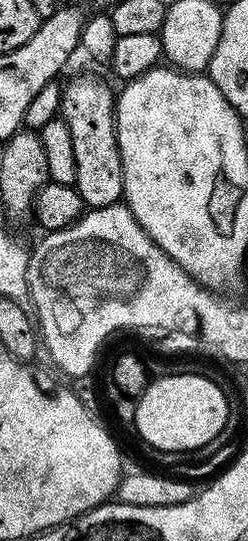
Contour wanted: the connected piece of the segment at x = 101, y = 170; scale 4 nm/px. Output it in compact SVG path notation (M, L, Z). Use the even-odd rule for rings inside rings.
M81 76L68 85L64 85L61 94L60 119L67 122L67 130L71 130L71 143L75 145L75 166L77 167L77 183L75 185L82 201L89 208L102 208L108 204L116 204L122 199L123 178L121 177L121 155L117 145L117 117L115 115L114 89L104 88L97 80L89 76Z

